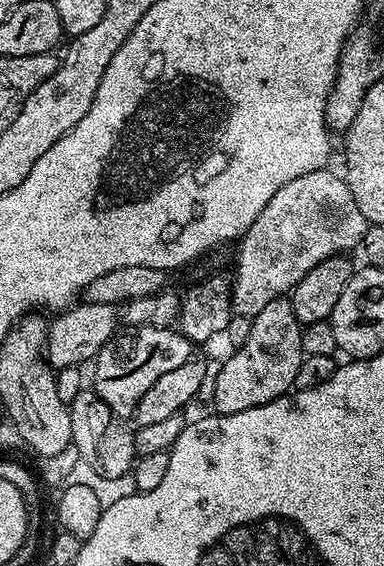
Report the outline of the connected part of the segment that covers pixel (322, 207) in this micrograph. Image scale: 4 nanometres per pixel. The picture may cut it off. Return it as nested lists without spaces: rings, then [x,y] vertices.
[[[325,167],[318,171],[310,171],[298,179],[290,179],[290,183],[282,186],[274,195],[274,199],[270,199],[270,203],[266,203],[266,207],[262,207],[258,219],[254,219],[252,226],[239,238],[240,250],[236,253],[236,273],[234,272],[232,277],[232,307],[235,312],[254,318],[258,315],[258,311],[262,311],[262,307],[266,307],[266,303],[270,303],[275,297],[291,294],[293,287],[302,279],[302,275],[306,275],[306,271],[318,267],[318,263],[322,263],[331,257],[351,254],[351,249],[353,251],[359,250],[362,239],[368,230],[368,220],[362,215],[362,211],[358,211],[358,203],[354,203],[354,195],[350,191],[347,180],[341,174],[339,177],[338,174],[331,173],[330,170],[331,168]]]

